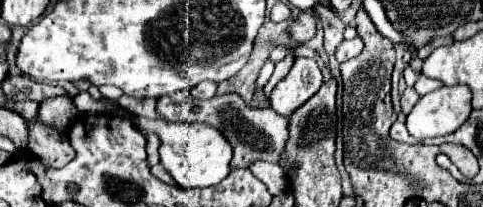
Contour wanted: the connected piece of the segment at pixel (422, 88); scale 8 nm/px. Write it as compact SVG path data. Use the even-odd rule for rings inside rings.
M424 74L418 78L418 82L414 84L414 90L420 94L420 96L424 96L424 94L428 94L428 92L432 92L432 90L436 90L436 88L440 88L442 84L438 82L438 80L430 80L430 78L426 78Z

